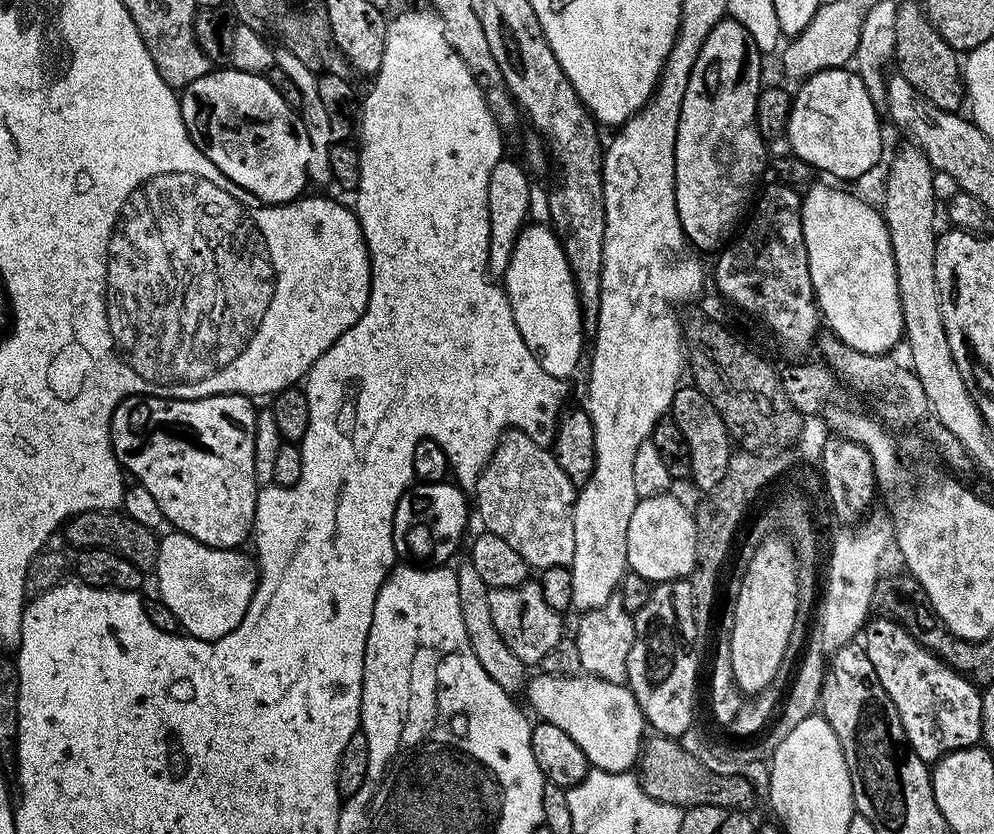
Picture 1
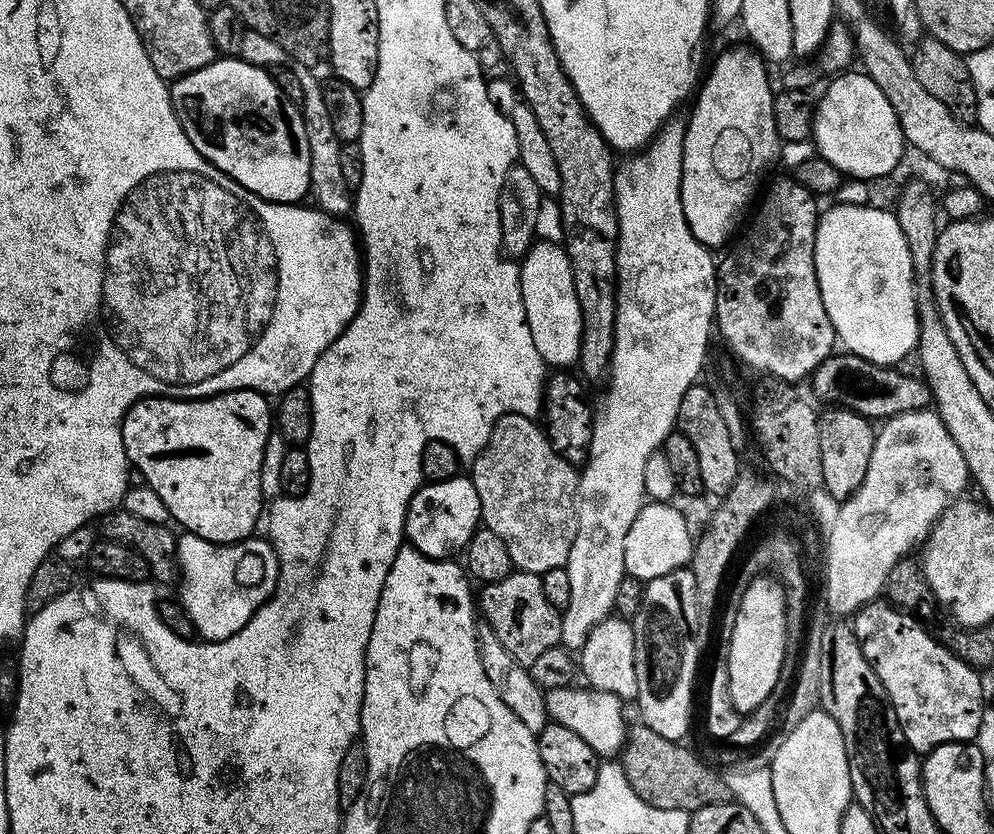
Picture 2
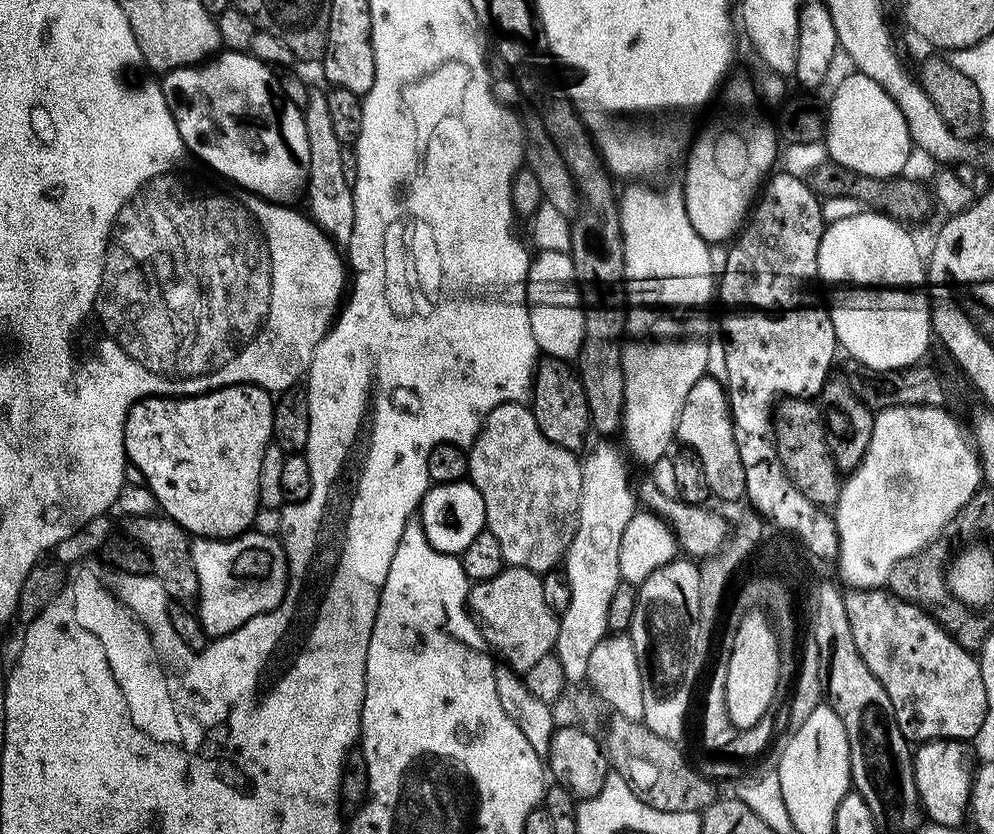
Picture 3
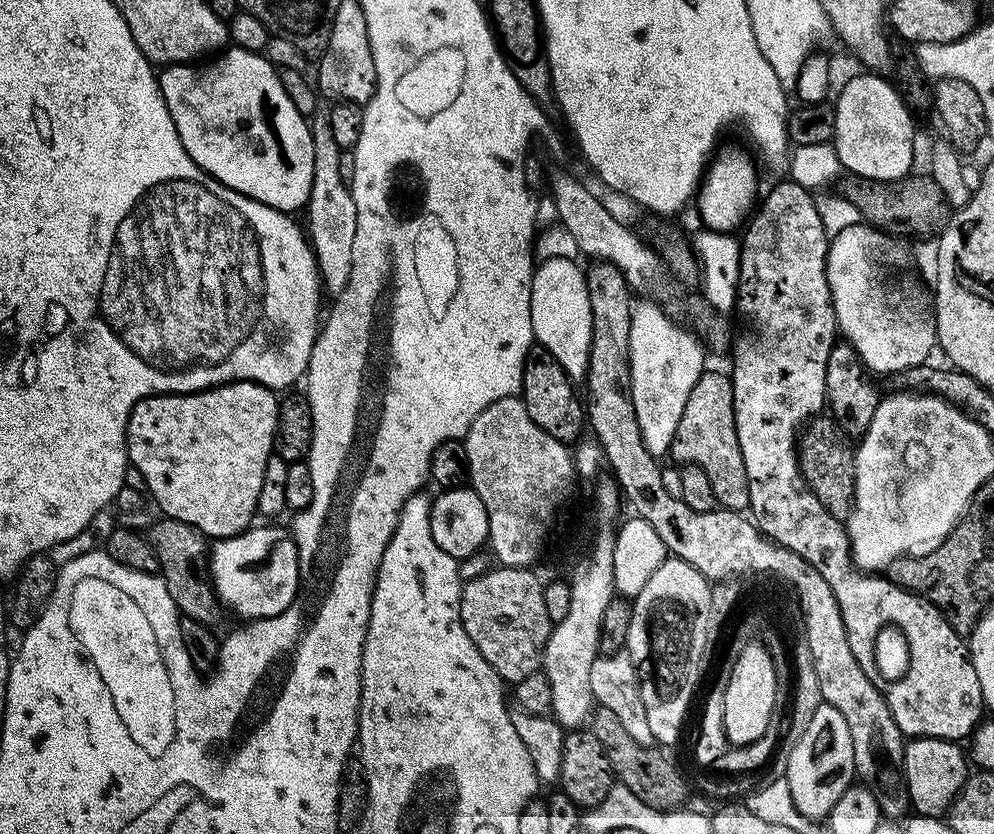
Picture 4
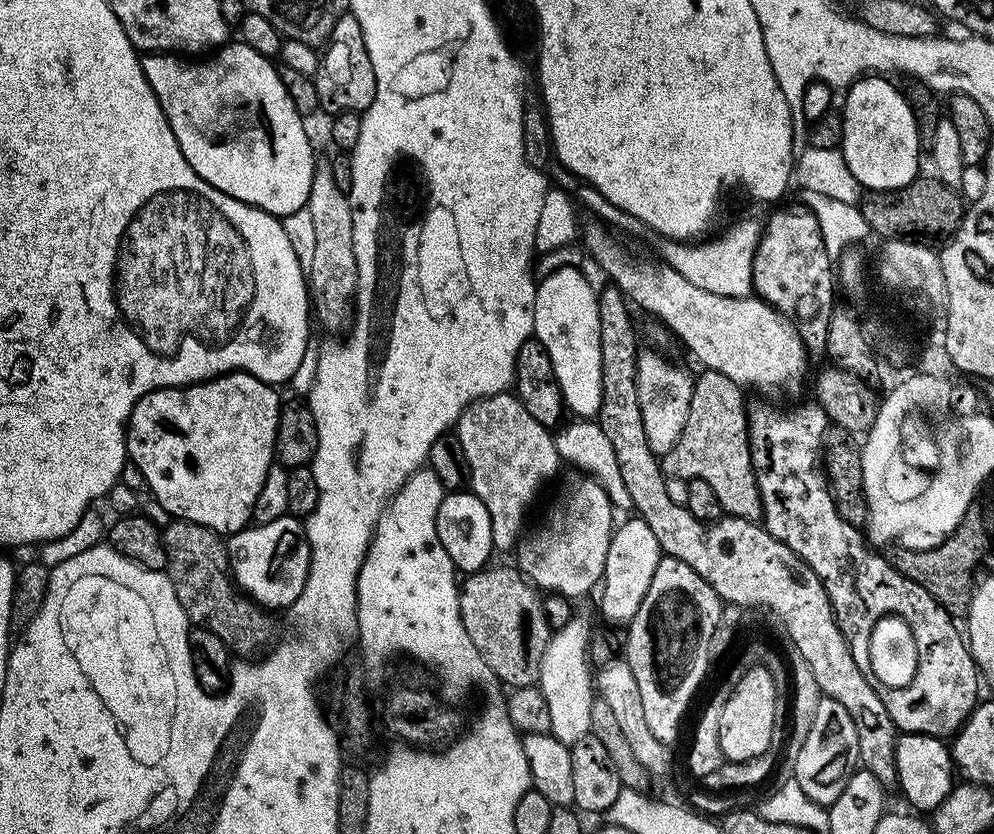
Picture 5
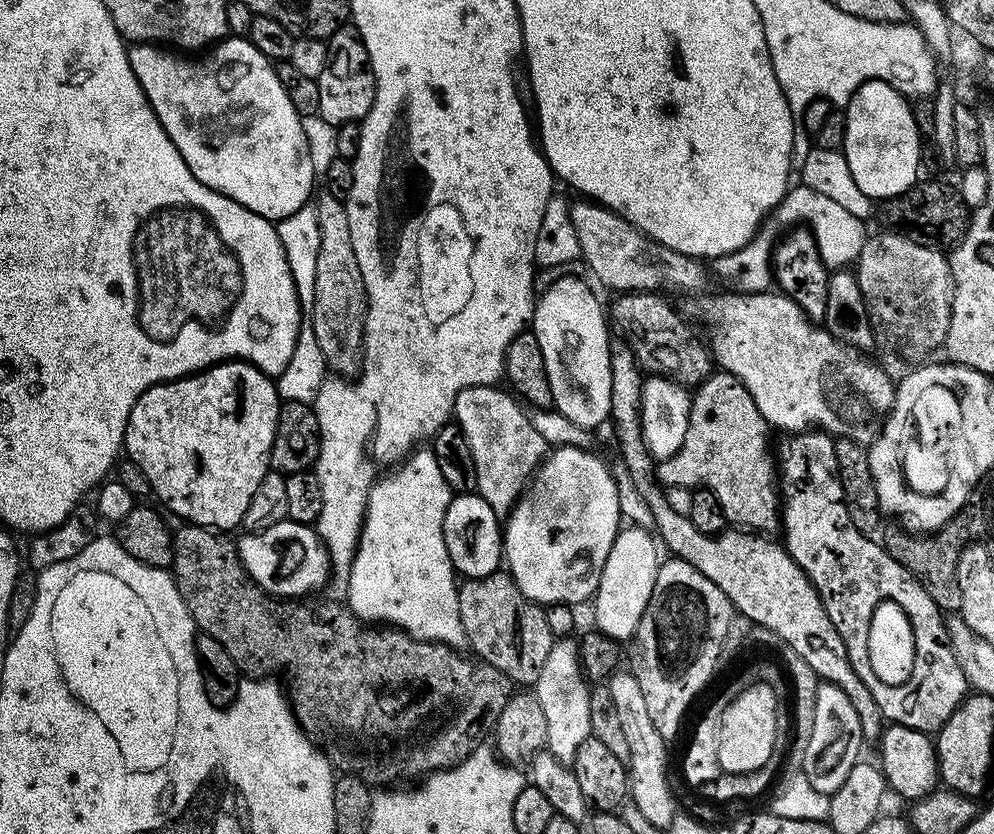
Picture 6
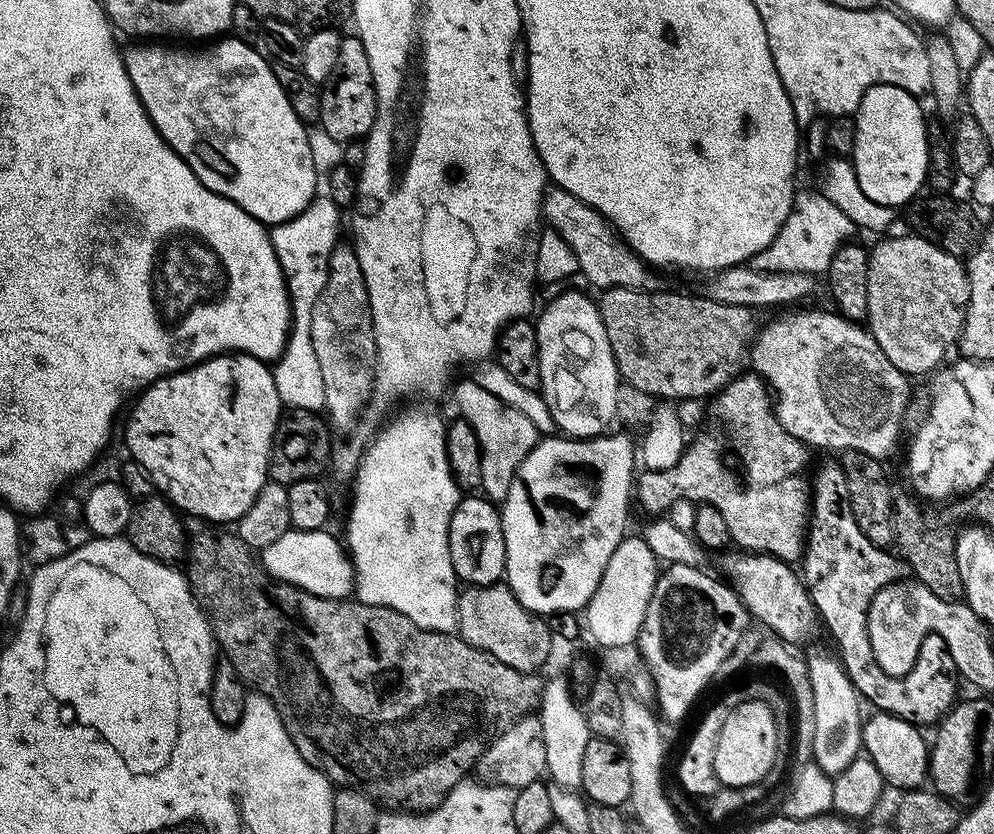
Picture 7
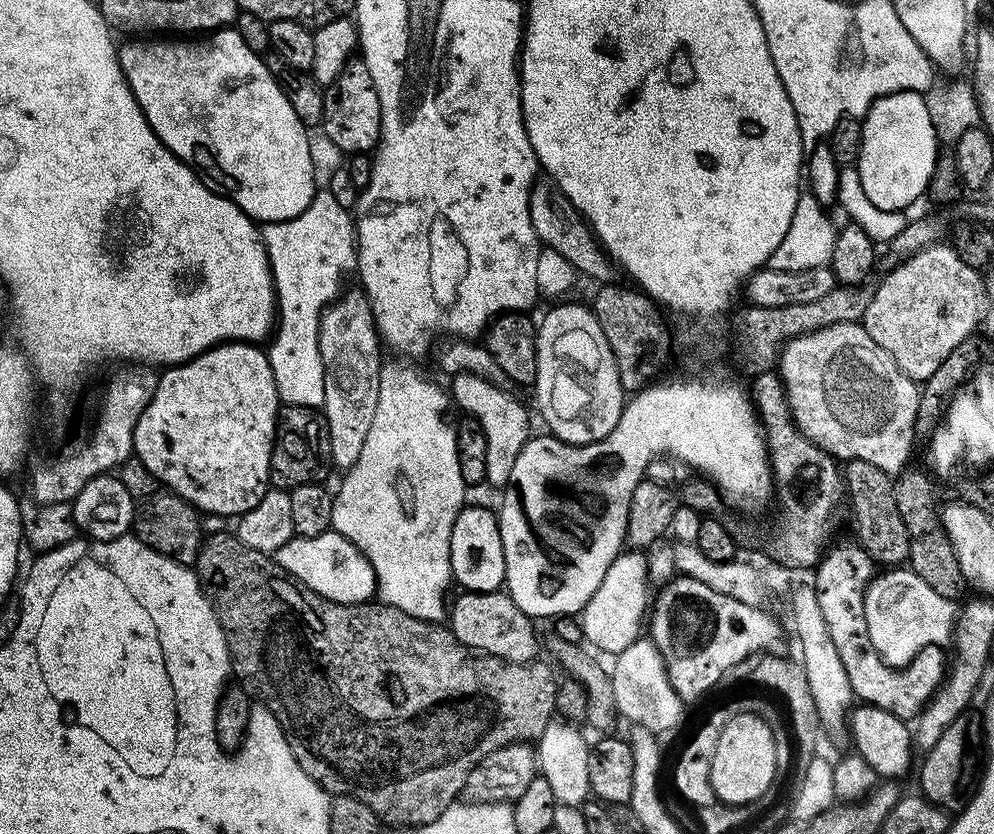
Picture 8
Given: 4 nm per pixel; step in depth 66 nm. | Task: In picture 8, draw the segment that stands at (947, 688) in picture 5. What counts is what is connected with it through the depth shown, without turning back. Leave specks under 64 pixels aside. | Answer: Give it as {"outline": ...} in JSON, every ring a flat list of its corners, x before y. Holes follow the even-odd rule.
{"outline":[[833,543,816,565,819,607,826,618,831,641,834,642,846,668,853,697,908,722,919,716,920,711,940,689,940,683,946,675,946,652,938,644,926,646,918,650,916,657,904,668,891,668,878,654,878,650,874,650,874,646,868,643,864,592,873,576,877,575,878,568,870,554,866,554,866,550,861,548,859,543,851,543]]}

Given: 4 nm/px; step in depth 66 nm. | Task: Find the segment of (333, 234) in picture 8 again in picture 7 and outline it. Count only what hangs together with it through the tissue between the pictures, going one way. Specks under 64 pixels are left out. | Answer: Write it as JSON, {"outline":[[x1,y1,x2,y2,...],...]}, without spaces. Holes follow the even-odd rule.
{"outline":[[328,194,313,198,293,220,284,220,271,229,274,254,288,282,288,299,292,301,292,327,284,353,275,361,274,375,281,405,303,408,308,388,320,388,318,358,314,358,314,342,310,342,310,314,320,291,326,286,330,254,336,248,340,236,341,209,336,207]]}

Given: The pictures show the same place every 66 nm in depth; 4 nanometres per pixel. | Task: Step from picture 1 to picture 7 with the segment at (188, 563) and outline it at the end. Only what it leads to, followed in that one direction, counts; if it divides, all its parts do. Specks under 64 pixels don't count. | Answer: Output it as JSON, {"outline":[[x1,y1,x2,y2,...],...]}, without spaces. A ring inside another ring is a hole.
{"outline":[[288,529,286,534,276,539,270,546,261,549,260,561,272,579,284,584,292,584,318,597,345,599,355,587,355,572,351,557,343,543,340,543,327,529,318,531,298,531]]}

